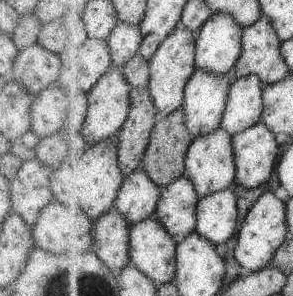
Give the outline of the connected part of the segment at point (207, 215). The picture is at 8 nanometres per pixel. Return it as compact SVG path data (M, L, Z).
M228 188L201 198L197 205L197 232L207 237L215 246L230 241L238 227L238 196L235 188Z

